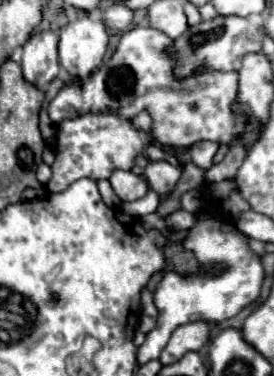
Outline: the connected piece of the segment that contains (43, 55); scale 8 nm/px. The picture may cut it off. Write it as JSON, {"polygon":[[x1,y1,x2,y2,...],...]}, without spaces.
{"polygon":[[40,31,30,35,30,39,24,43,22,55,22,73,26,81,42,87,58,77,60,63,56,45,58,35,54,31]]}

